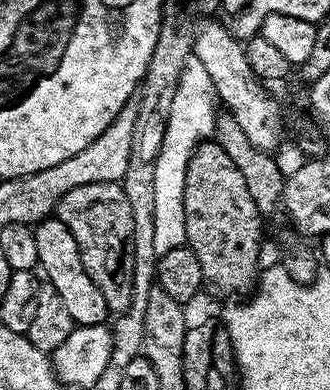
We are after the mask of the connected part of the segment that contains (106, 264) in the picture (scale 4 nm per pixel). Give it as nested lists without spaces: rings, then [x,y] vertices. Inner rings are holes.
[[[122,184],[80,185],[80,189],[72,189],[58,200],[56,217],[72,229],[72,237],[76,237],[76,245],[80,245],[80,261],[84,261],[84,269],[88,269],[88,277],[92,277],[92,281],[96,281],[96,285],[104,293],[104,301],[108,301],[108,309],[112,313],[127,311],[132,301],[134,242],[132,241],[132,205],[128,205],[128,197],[124,193]]]

